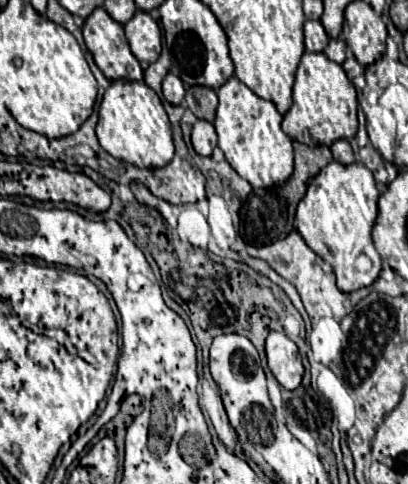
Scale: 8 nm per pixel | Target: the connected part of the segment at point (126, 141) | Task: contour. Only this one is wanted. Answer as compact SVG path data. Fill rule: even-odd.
M112 80L110 88L106 88L100 108L98 108L98 124L96 136L100 146L120 158L124 162L136 164L140 168L160 168L166 166L174 156L174 142L168 114L154 90L144 82L132 80Z

